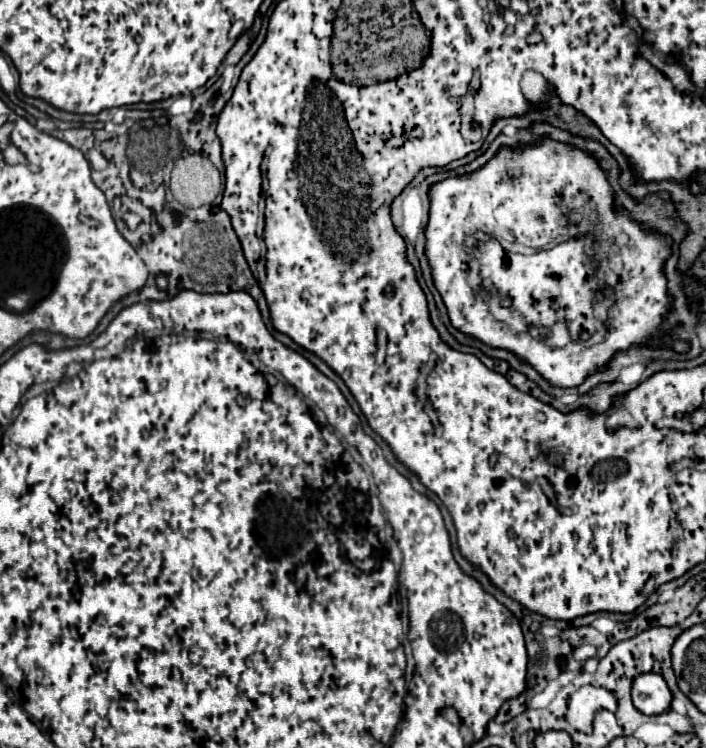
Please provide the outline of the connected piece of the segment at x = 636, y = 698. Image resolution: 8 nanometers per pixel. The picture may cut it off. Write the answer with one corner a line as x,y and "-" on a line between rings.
642,673
632,683
634,707
644,715
660,715
670,709
670,689
662,675

